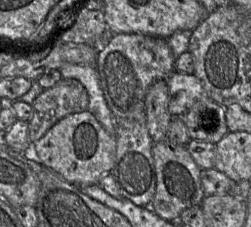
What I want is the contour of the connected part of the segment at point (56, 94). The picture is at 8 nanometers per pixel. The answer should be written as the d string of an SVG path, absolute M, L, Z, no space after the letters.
M61 78L54 86L44 89L32 104L28 126L30 142L39 140L65 116L86 110L88 102L86 89L73 78Z

